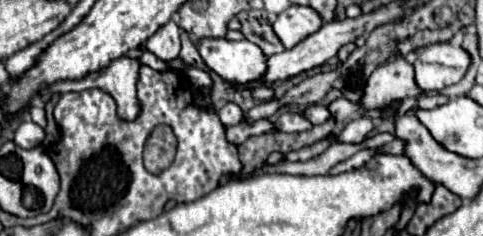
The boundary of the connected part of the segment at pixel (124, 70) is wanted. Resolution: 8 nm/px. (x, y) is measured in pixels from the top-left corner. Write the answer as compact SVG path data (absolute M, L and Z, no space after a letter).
M131 58L113 60L107 68L103 68L103 72L93 72L91 76L83 76L83 80L59 80L59 84L51 84L51 88L47 88L47 92L41 92L39 98L43 102L49 102L53 94L101 88L115 98L117 114L121 116L121 120L131 122L141 112L137 90L135 90L139 66L141 64Z

